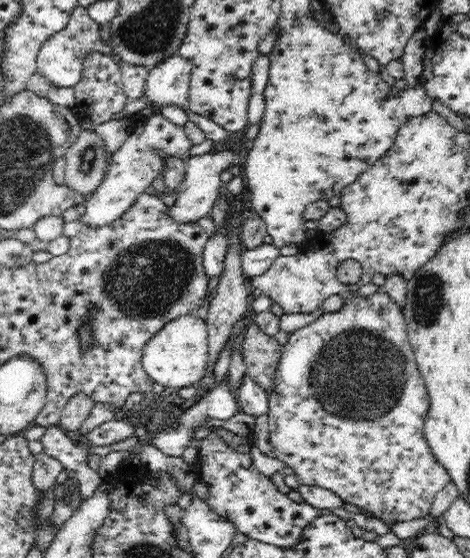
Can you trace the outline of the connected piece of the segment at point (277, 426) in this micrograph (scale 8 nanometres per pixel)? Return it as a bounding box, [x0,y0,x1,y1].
[266,293,450,527]

